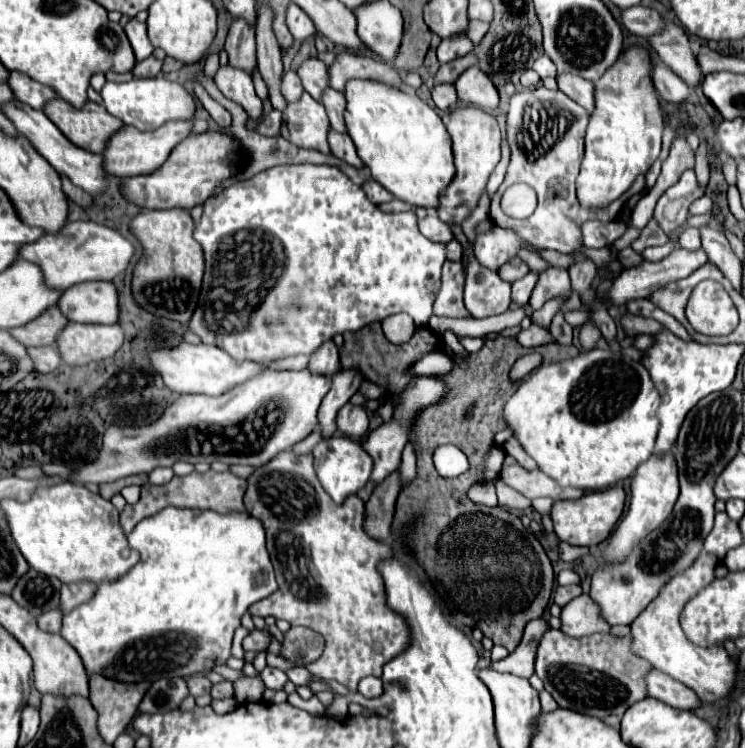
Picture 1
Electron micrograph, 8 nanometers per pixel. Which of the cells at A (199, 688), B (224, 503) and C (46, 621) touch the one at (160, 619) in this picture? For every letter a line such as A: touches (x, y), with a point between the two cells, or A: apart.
A: touches (194, 674)
B: touches (185, 508)
C: touches (61, 623)

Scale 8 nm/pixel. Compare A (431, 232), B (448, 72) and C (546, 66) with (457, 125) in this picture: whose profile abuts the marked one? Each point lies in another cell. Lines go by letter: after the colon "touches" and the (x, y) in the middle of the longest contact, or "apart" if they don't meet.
A: touches (440, 219)
B: apart
C: apart

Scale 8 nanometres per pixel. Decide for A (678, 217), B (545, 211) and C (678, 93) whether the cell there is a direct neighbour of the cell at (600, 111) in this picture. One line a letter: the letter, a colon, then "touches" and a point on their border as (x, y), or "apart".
A: apart
B: touches (579, 169)
C: touches (652, 83)

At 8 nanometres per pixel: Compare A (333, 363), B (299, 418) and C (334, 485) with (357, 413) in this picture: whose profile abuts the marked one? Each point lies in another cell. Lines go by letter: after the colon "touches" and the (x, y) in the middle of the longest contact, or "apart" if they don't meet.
A: apart
B: apart
C: touches (348, 439)

